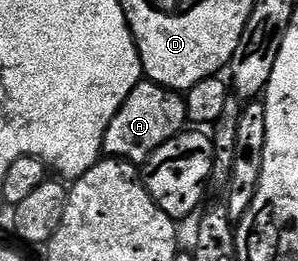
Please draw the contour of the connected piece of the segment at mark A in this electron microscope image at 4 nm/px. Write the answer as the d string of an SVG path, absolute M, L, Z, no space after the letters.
M143 79L135 89L123 96L120 111L116 111L112 123L108 123L102 152L107 158L121 159L141 167L157 149L164 147L164 143L168 143L168 139L177 133L183 132L187 125L185 96L181 92L157 85L154 81Z

